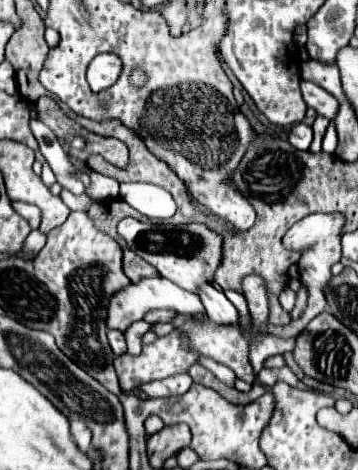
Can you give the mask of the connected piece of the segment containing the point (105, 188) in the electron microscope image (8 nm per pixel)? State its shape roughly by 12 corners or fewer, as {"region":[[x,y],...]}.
{"region":[[91,172],[93,200],[115,200],[119,182],[111,176]]}

